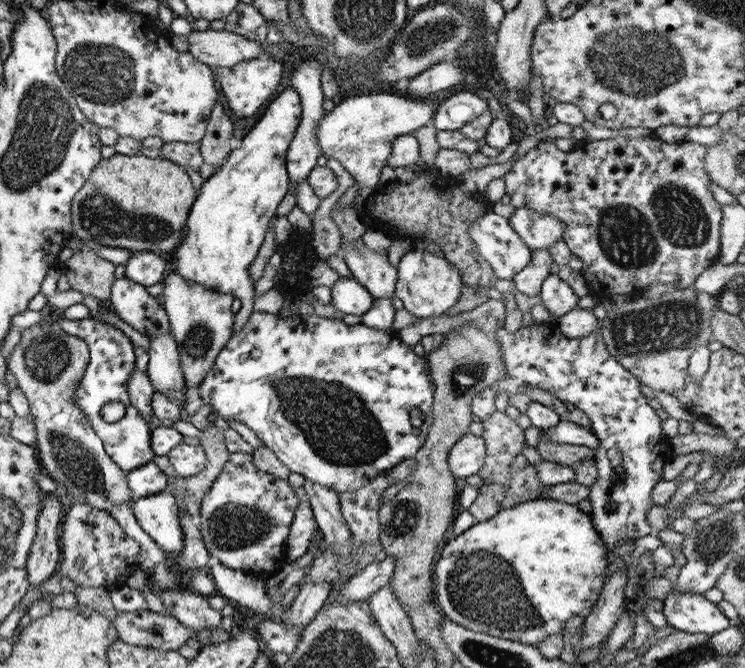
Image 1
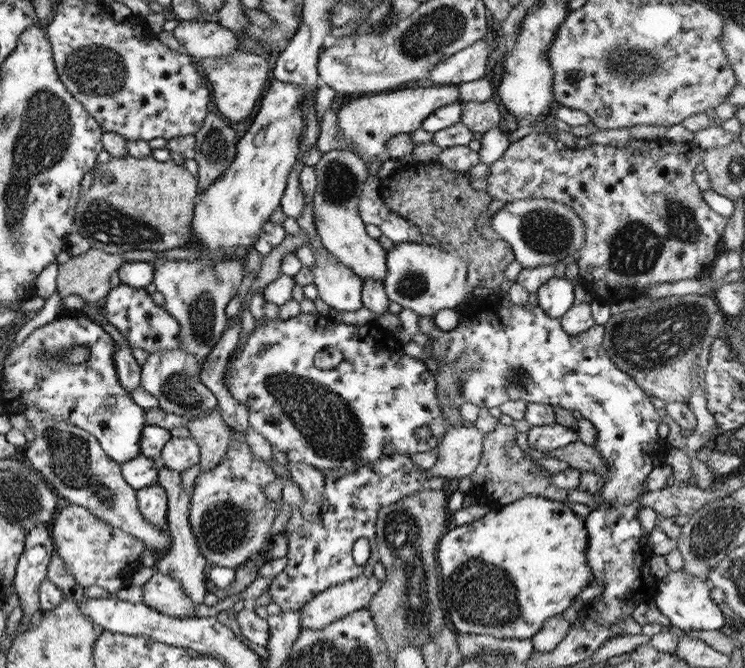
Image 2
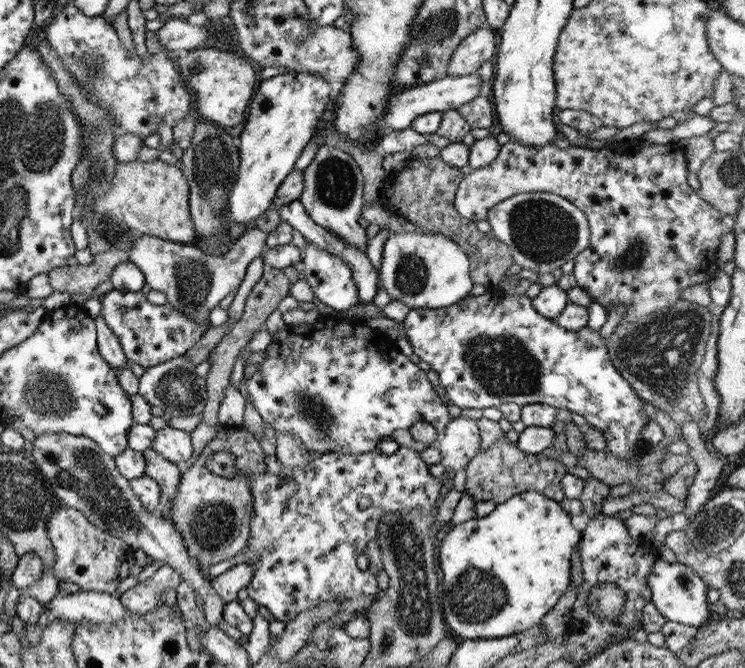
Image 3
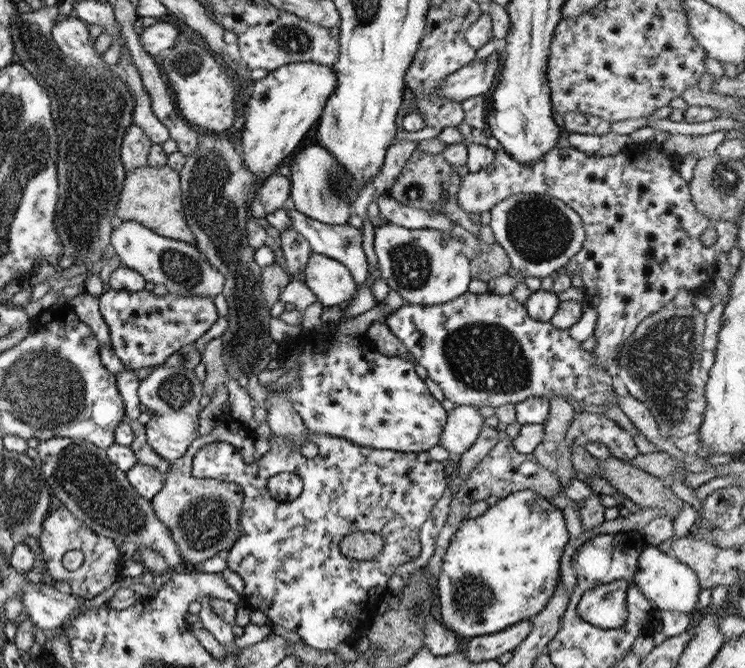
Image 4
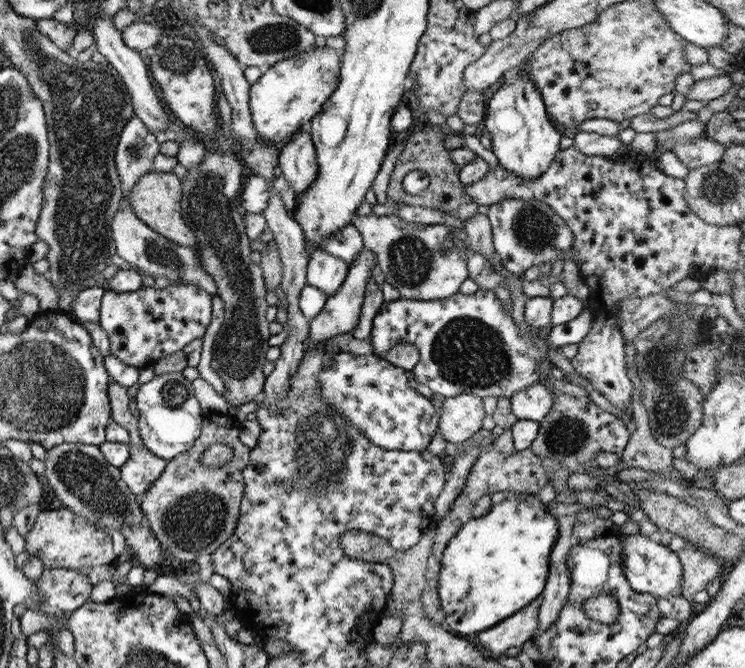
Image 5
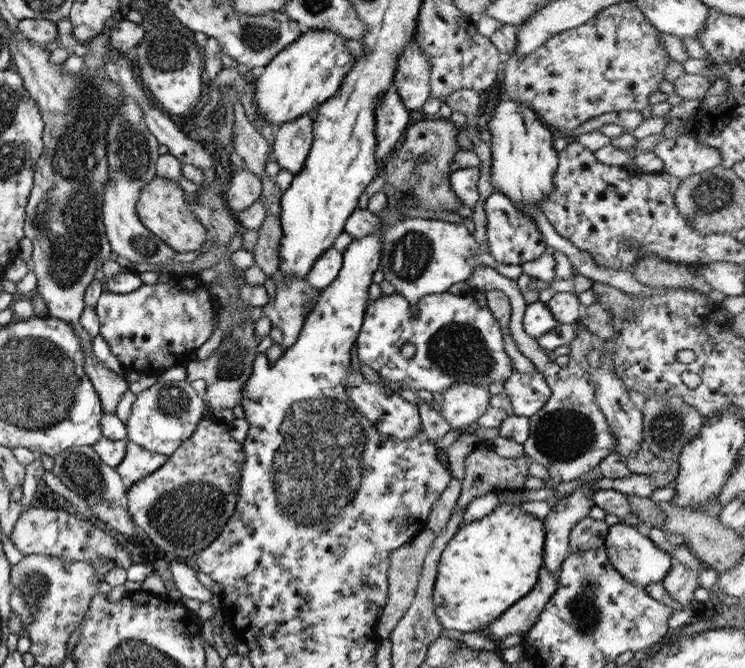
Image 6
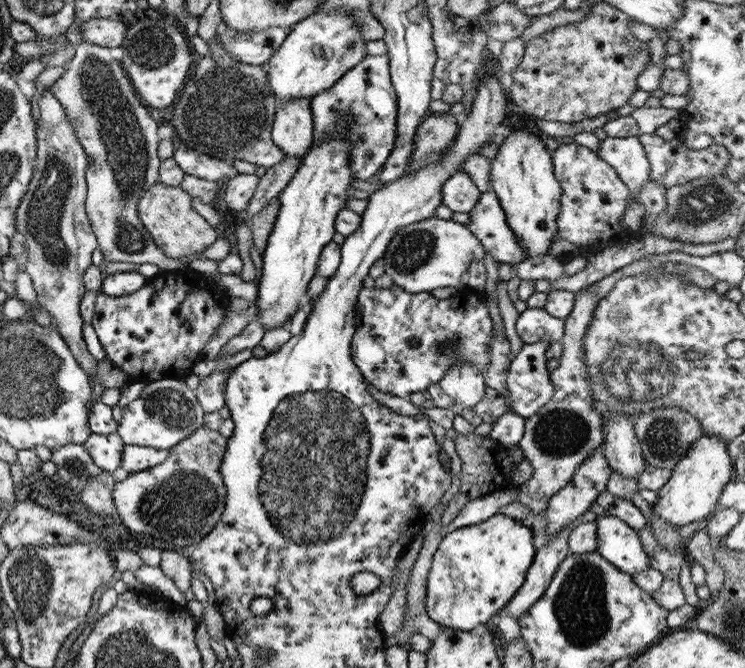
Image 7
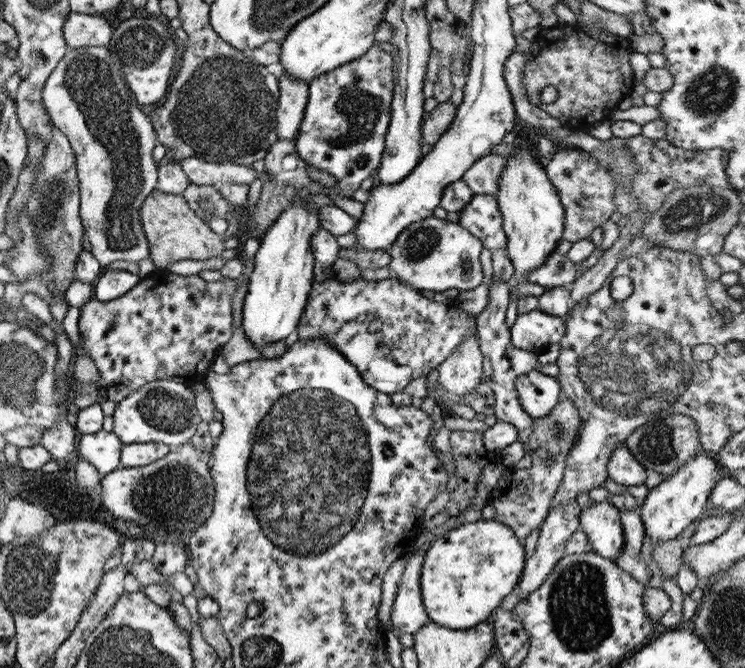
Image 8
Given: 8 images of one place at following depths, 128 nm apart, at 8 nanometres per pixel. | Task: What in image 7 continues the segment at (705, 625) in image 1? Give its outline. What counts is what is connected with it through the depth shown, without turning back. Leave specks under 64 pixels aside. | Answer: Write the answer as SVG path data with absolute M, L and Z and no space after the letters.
M597 516L596 551L615 569L630 577L637 572L649 570L649 559L639 543L638 533L615 516Z

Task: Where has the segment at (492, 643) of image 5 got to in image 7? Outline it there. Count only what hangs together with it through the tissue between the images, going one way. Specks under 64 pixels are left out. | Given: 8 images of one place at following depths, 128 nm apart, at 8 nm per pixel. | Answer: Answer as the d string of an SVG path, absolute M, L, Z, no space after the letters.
M583 512L562 526L552 537L547 537L542 546L536 549L522 586L503 608L508 616L516 620L545 592L556 573L557 565L569 554L566 542L571 529L581 522L594 521L595 518L597 516L593 512Z

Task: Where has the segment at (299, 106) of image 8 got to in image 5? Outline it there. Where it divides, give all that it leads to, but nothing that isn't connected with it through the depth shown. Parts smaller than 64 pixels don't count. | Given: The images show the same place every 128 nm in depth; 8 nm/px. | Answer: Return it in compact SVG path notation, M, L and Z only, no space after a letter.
M302 127L283 143L278 151L277 165L295 197L306 191L316 177L318 166L316 166L314 146L310 134Z

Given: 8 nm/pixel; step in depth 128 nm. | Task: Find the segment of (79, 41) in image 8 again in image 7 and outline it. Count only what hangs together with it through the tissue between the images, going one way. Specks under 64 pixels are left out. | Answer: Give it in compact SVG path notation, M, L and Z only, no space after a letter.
M95 19L81 24L81 41L91 42L107 48L120 46L125 37L125 24L111 19Z

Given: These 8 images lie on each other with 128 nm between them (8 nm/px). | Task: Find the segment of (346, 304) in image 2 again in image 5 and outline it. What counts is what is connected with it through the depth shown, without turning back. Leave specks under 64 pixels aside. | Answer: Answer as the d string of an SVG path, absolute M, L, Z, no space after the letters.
M317 249L306 264L306 284L331 296L346 277L348 264L340 258Z

